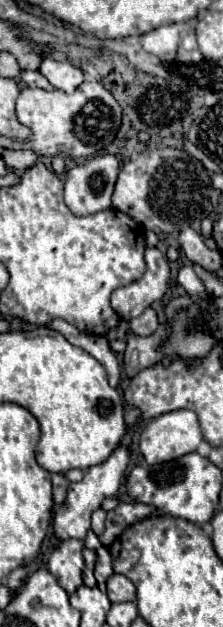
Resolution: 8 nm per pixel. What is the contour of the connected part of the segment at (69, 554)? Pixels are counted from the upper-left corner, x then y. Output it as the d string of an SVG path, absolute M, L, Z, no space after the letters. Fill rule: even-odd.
M64 540L50 556L48 570L56 576L58 584L68 594L72 594L78 586L82 586L82 570L84 570L82 550L84 548L86 546L82 540Z

